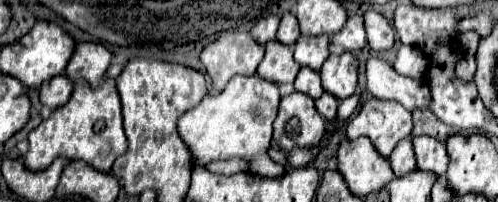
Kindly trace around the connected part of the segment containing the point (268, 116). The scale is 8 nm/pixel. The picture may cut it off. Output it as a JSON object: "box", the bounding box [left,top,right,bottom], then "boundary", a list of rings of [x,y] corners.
{"box":[177,77,285,177],"boundary":[[[233,77],[227,89],[215,97],[207,95],[203,101],[185,111],[177,121],[177,131],[183,143],[187,145],[193,165],[207,165],[215,159],[243,157],[251,163],[251,171],[261,177],[279,177],[285,173],[285,167],[271,161],[267,155],[271,143],[273,121],[279,107],[279,87],[271,81],[255,77]]]}

